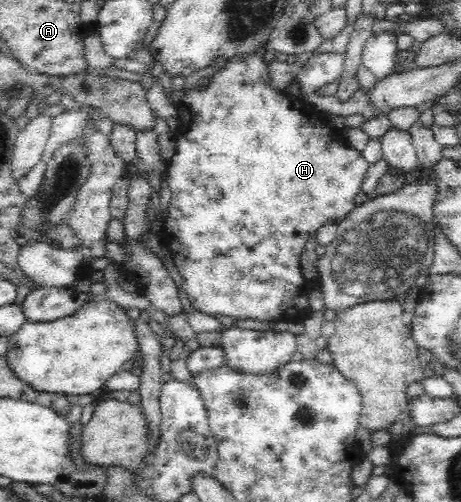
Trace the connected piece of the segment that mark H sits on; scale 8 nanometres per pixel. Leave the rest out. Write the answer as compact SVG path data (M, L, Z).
M261 49L255 56L235 59L227 64L227 70L210 78L210 85L204 90L189 90L181 99L187 106L187 114L181 113L181 125L174 130L176 137L176 151L167 162L167 189L171 191L171 199L168 207L168 215L164 219L161 228L163 240L167 241L167 251L175 263L175 267L181 275L184 288L191 305L196 311L207 315L225 315L233 321L257 321L257 323L279 323L279 321L295 321L303 317L309 311L309 295L293 295L303 293L307 286L312 284L305 281L299 257L303 253L305 243L309 237L316 235L317 229L327 223L339 224L356 206L355 195L361 191L361 182L369 164L364 160L361 152L353 150L341 144L336 144L336 129L319 123L315 119L317 110L310 109L303 102L290 98L286 93L273 89L269 84L267 66L264 63L263 54L268 51Z

